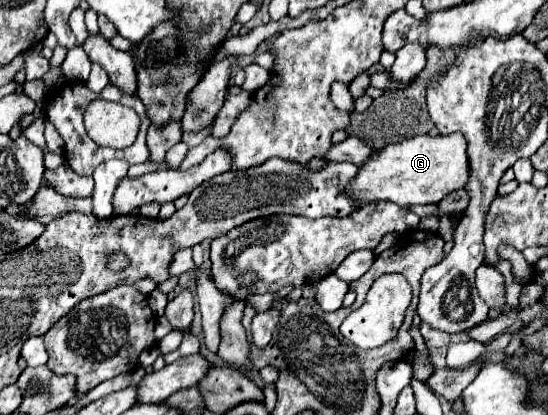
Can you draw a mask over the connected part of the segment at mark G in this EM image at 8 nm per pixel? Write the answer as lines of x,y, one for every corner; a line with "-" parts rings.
419,135
401,143
391,143
375,151
351,179
345,189
347,197
355,199
355,205
375,201
393,201
401,207
439,203
447,193
467,183
467,141
463,135

